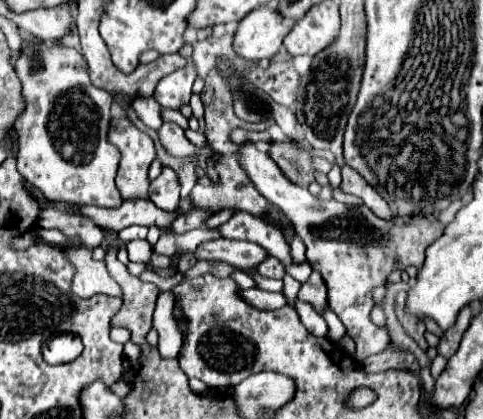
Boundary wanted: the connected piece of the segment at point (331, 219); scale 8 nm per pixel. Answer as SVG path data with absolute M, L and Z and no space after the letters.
M253 142L239 146L239 164L255 188L295 226L295 232L301 236L307 248L307 262L313 270L325 276L325 284L329 288L329 308L343 322L347 336L351 336L357 344L355 360L365 360L367 356L385 350L389 346L389 334L385 328L375 326L369 318L373 308L371 290L375 286L385 286L387 276L397 266L407 268L411 264L421 268L427 246L433 244L437 236L441 236L443 226L437 220L427 222L425 216L415 216L411 224L397 226L395 220L385 222L377 218L367 206L357 208L337 200L315 198L307 188L299 188L287 180L269 154L257 150Z

